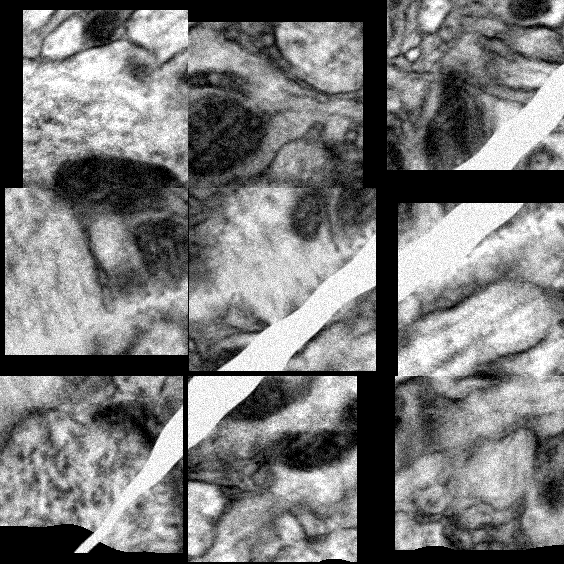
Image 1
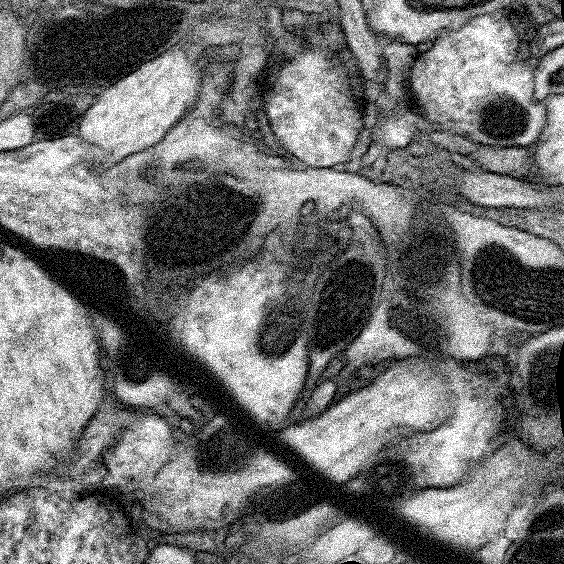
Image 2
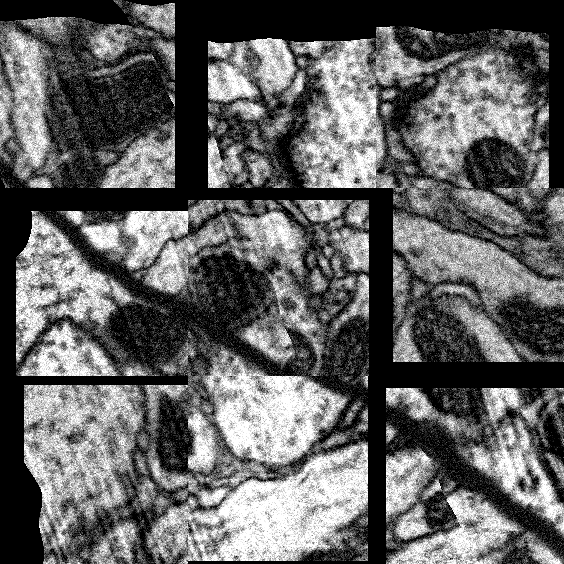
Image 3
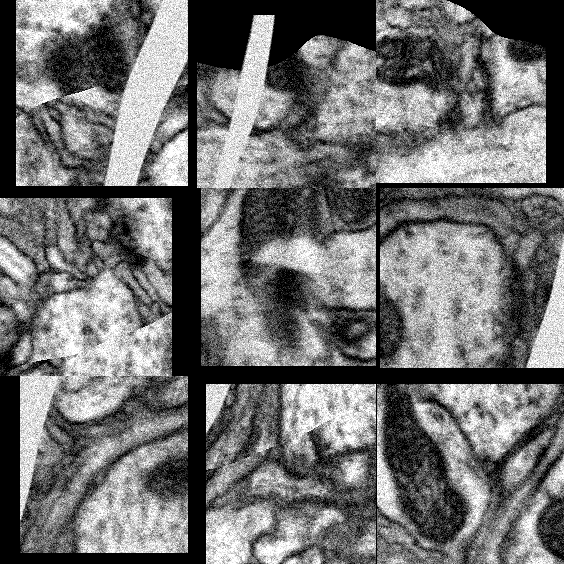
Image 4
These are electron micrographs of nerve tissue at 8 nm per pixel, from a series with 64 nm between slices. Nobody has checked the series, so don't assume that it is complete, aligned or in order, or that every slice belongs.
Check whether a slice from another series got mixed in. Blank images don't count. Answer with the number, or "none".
none

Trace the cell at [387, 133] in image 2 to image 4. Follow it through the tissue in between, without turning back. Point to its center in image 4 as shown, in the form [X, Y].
[63, 281]

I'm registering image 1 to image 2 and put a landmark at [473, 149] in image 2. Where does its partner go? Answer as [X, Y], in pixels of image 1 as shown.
[498, 30]

